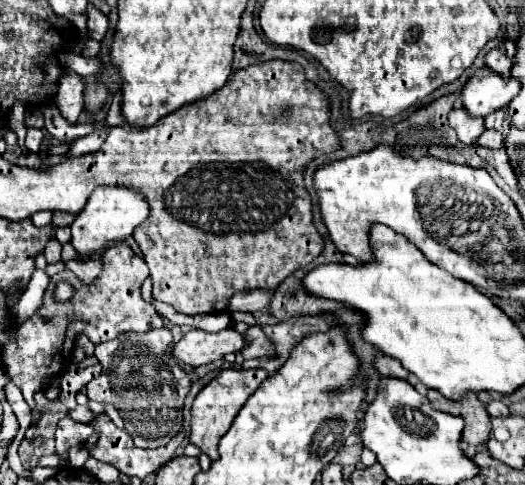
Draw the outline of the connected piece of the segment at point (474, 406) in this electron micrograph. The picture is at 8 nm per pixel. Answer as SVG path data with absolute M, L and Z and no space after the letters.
M429 390L427 398L433 404L433 408L447 412L447 414L453 414L453 416L461 416L467 422L465 432L463 432L465 444L479 446L479 444L485 444L489 440L491 416L487 414L485 404L479 402L479 398L475 394L467 394L463 400L455 402L455 400L447 400L437 390Z

